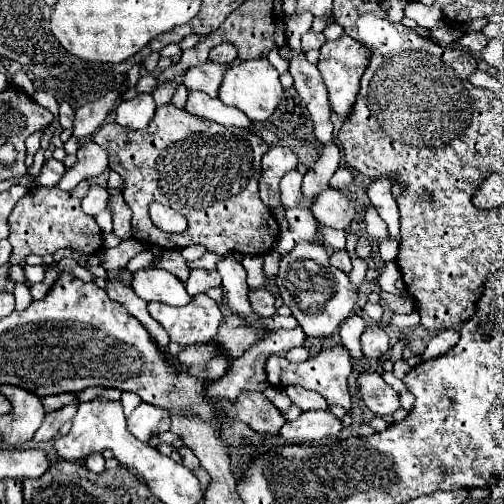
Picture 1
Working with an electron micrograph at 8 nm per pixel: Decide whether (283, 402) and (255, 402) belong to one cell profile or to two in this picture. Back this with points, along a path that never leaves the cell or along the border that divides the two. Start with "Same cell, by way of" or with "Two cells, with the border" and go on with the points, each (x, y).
Two cells, with the border (263, 392), (265, 397), (279, 411), (285, 414)

